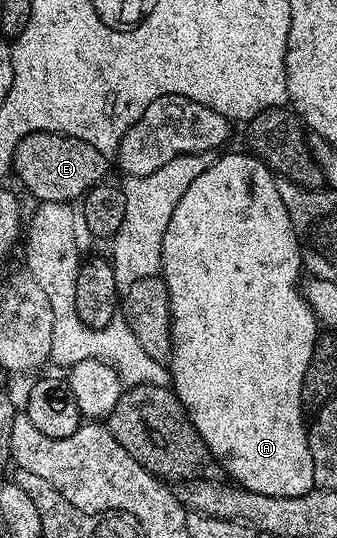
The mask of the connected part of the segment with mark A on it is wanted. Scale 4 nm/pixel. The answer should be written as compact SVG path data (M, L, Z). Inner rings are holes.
M242 151L242 152L243 152L243 153L227 153L227 154L225 154L225 155L224 155L224 157L222 157L222 156L220 156L220 157L219 157L219 158L218 158L218 159L217 159L217 160L215 160L215 162L213 162L213 164L212 164L212 165L211 165L211 166L210 166L210 167L208 167L208 169L207 169L207 170L205 170L205 171L203 171L203 172L201 172L201 175L199 175L199 176L197 176L197 179L196 179L196 180L194 180L194 182L193 182L193 183L191 183L191 184L190 184L190 186L189 186L189 191L185 191L185 195L181 195L181 203L177 203L177 207L176 207L176 208L175 208L175 210L174 210L174 211L173 211L173 216L171 216L171 218L170 218L170 219L169 219L169 228L168 228L168 229L166 229L166 231L165 231L165 239L164 239L164 240L163 240L163 242L162 242L162 243L161 243L161 263L162 263L162 264L163 264L163 268L162 268L162 270L161 270L161 276L162 276L162 279L163 279L163 281L164 281L164 282L165 282L165 284L167 284L167 290L168 290L168 291L169 291L169 299L168 299L168 300L167 300L167 307L168 307L168 310L169 310L169 312L170 312L170 315L171 315L171 360L170 360L170 362L169 362L169 381L170 381L170 384L171 384L171 385L172 385L172 386L173 386L173 388L174 388L174 390L175 390L175 394L176 394L176 395L177 395L177 396L179 396L179 402L181 402L181 404L183 404L183 406L184 406L184 407L185 407L185 411L186 411L186 412L187 412L187 414L188 414L188 415L189 415L189 419L190 419L190 420L191 420L191 422L192 422L192 423L193 423L193 427L197 427L197 431L198 431L198 432L199 432L199 434L200 434L200 435L201 435L201 439L205 439L205 443L206 443L206 444L207 444L207 446L208 446L208 447L209 447L209 451L210 451L210 452L211 452L211 455L212 455L212 457L214 457L214 458L215 458L215 460L216 460L216 462L217 462L217 465L218 465L218 468L219 468L219 469L220 469L220 470L222 470L222 472L223 472L223 469L224 469L224 471L225 471L225 472L227 472L227 473L228 473L228 475L229 475L229 476L231 476L231 477L228 477L228 478L230 478L230 480L231 480L231 481L232 481L232 482L234 482L234 484L237 484L237 485L241 485L241 486L243 486L243 488L244 488L244 489L248 489L248 490L249 490L249 491L257 491L257 492L258 492L258 493L260 493L260 494L261 494L261 495L281 495L281 496L282 496L282 497L296 497L296 496L297 496L297 495L305 495L305 494L306 494L306 493L309 493L309 492L311 492L311 490L312 490L312 489L314 489L314 488L316 488L316 484L315 484L315 480L314 480L314 479L313 479L313 455L312 455L312 454L311 454L311 452L310 452L310 451L309 451L309 443L308 443L308 442L307 442L307 431L308 431L308 426L307 426L307 425L306 425L306 424L305 424L305 417L304 417L304 421L303 421L303 409L304 409L304 410L305 410L305 402L304 402L304 399L303 399L303 380L304 380L304 379L305 379L305 367L309 367L309 355L313 355L313 343L314 343L314 342L315 342L315 338L316 338L316 336L317 336L317 322L316 322L316 320L315 320L315 313L314 313L314 311L313 311L313 310L312 310L312 309L311 309L311 308L310 308L310 307L309 307L309 303L308 303L308 302L307 302L307 300L305 300L305 298L303 298L303 294L302 294L302 292L301 292L301 289L300 289L300 286L299 286L299 285L298 285L298 284L297 284L297 282L298 282L298 281L299 281L299 280L300 280L300 277L299 277L299 273L300 273L300 274L302 274L302 273L303 273L303 272L304 272L304 267L303 267L303 252L302 252L302 251L300 251L300 249L299 249L299 240L298 240L298 239L297 239L297 235L296 235L296 234L295 234L295 232L294 232L294 231L293 231L293 223L289 223L289 211L285 211L285 203L281 203L281 191L277 191L277 177L276 177L276 174L274 174L274 173L272 173L272 171L271 171L271 168L270 168L270 167L269 167L269 166L268 166L268 165L267 165L267 164L265 164L265 162L263 162L263 161L260 161L260 160L259 160L259 158L258 158L258 157L256 157L256 156L254 156L254 155L252 155L252 154L251 154L251 153L250 153L250 152L247 152L247 151Z

